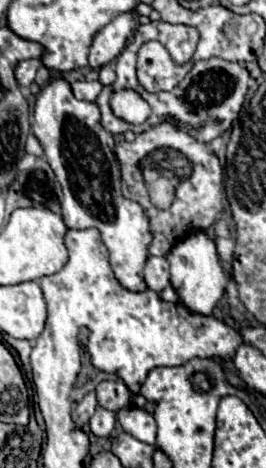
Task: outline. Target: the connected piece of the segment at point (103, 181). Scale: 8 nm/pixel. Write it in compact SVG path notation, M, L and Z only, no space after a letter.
M54 78L36 98L32 132L42 144L46 162L62 186L62 216L68 228L98 228L110 252L110 266L118 282L128 290L146 290L142 271L152 242L150 218L138 202L124 198L120 192L120 164L112 150L114 138L102 128L98 106L76 100L66 80Z

